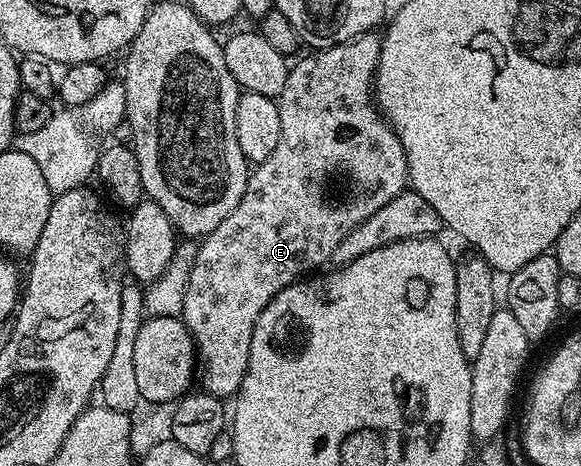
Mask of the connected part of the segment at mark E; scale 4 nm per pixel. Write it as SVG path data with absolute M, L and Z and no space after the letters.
M378 33L362 34L348 42L342 42L336 46L330 46L324 50L307 52L299 63L292 65L287 72L285 88L281 88L279 97L279 115L281 116L281 137L277 140L277 148L273 148L273 153L265 161L258 163L248 173L247 187L233 212L213 228L213 232L198 243L195 259L189 272L189 280L185 288L183 297L183 313L181 315L183 323L189 328L189 332L195 341L198 361L201 363L202 389L208 394L215 395L220 400L230 399L241 388L241 380L245 380L245 372L249 368L249 344L253 344L253 328L257 316L261 316L263 309L289 284L300 281L304 276L310 275L319 265L330 263L333 248L361 224L361 220L369 220L377 208L382 208L384 204L389 204L393 196L397 196L402 190L408 189L409 179L407 176L407 161L403 145L395 134L395 130L387 123L387 119L377 109L377 103L373 97L373 87L375 84L375 73L379 67L379 57L383 39Z

